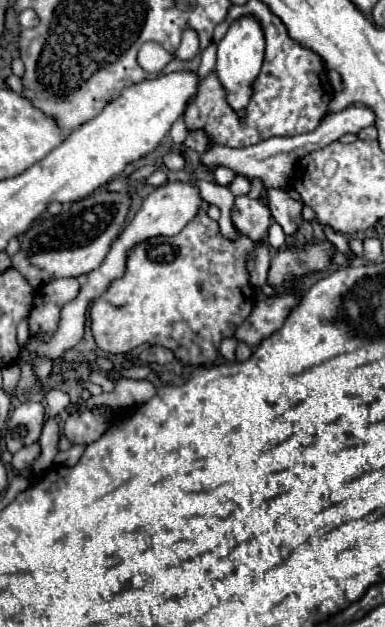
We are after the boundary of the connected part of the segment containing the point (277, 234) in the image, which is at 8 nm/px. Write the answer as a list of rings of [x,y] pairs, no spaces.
[[[272,223],[272,225],[270,225],[270,231],[268,231],[268,243],[270,243],[274,249],[280,249],[280,247],[284,245],[284,239],[286,239],[286,235],[284,235],[282,227],[280,227],[278,223]]]

